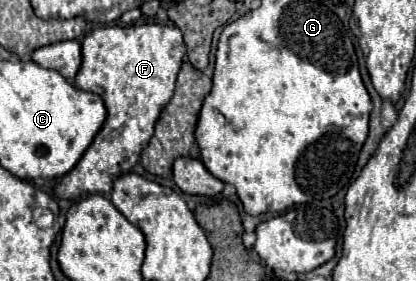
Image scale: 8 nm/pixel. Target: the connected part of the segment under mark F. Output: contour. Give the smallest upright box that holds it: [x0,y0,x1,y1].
[55,26,185,200]

